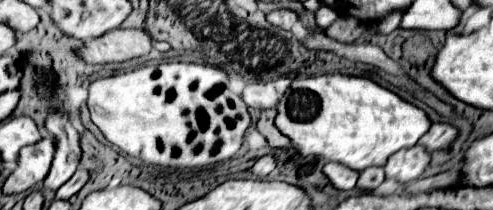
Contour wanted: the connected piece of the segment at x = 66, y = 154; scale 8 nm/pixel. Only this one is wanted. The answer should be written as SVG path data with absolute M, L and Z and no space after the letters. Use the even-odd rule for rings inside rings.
M51 112L45 120L47 132L55 134L55 158L47 178L43 180L45 188L57 190L63 186L77 170L79 164L79 132L71 126L67 116L61 112Z

